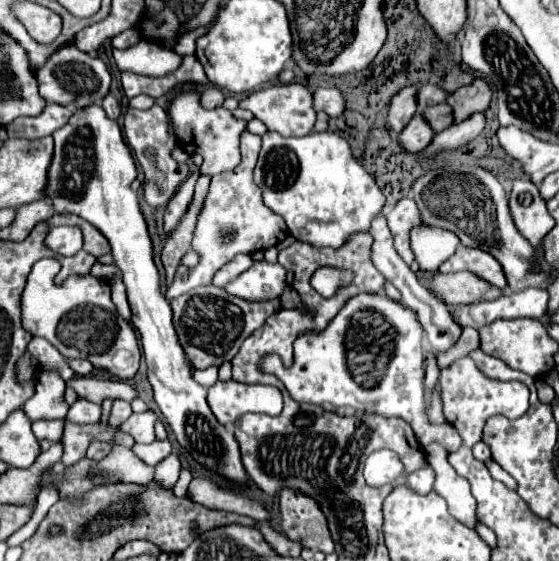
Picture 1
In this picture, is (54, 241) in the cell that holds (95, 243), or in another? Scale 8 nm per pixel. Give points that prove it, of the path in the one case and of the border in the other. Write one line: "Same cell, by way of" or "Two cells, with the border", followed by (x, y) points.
Two cells, with the border (50, 228), (55, 228), (62, 225), (79, 228), (80, 232), (82, 233), (84, 241), (82, 250)

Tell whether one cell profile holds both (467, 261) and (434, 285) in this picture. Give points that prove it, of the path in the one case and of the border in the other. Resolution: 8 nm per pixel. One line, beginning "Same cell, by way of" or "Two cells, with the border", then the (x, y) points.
Two cells, with the border (438, 272), (452, 273), (468, 271), (474, 273), (477, 277), (479, 277), (480, 280), (483, 280), (484, 282), (491, 284), (494, 290)

